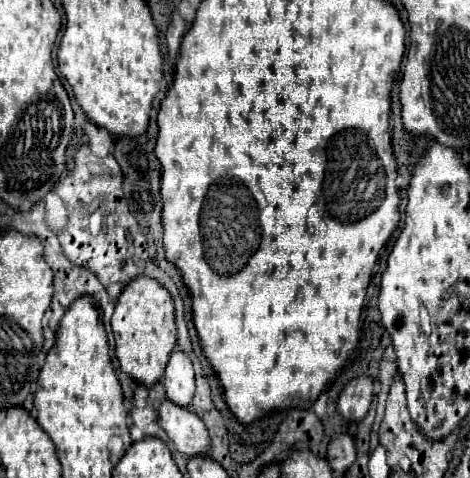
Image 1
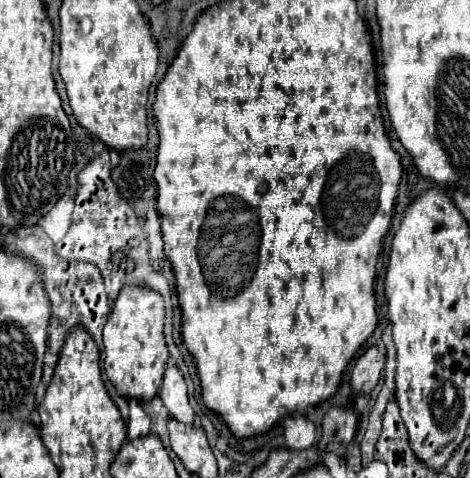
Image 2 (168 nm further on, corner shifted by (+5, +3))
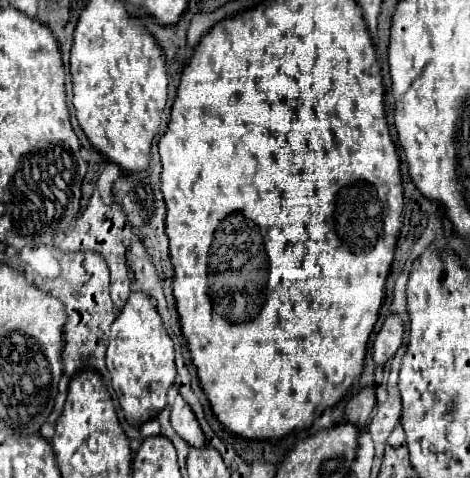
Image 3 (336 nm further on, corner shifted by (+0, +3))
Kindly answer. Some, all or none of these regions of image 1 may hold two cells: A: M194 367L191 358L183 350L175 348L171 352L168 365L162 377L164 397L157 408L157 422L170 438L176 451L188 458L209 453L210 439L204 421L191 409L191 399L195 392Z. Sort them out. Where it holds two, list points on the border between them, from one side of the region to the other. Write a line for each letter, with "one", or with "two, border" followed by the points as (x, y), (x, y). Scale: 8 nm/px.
A: two, border (164, 396), (167, 396), (179, 405), (190, 407)

